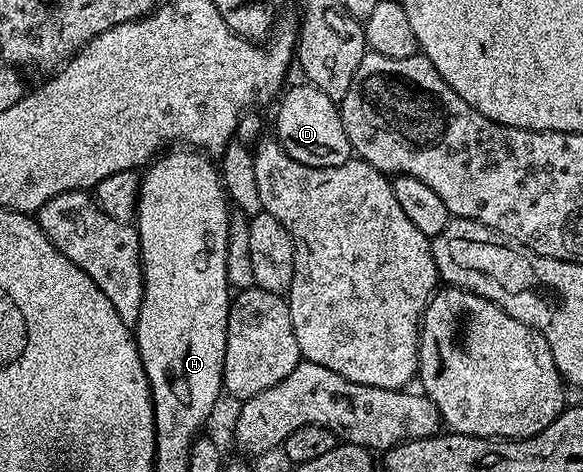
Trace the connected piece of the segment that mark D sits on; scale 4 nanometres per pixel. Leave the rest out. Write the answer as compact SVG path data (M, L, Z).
M290 86L280 96L279 102L276 104L278 107L275 138L281 142L283 149L291 157L295 157L295 161L308 167L343 165L354 154L354 149L349 143L347 129L343 129L338 104L317 87L304 86L293 88Z

